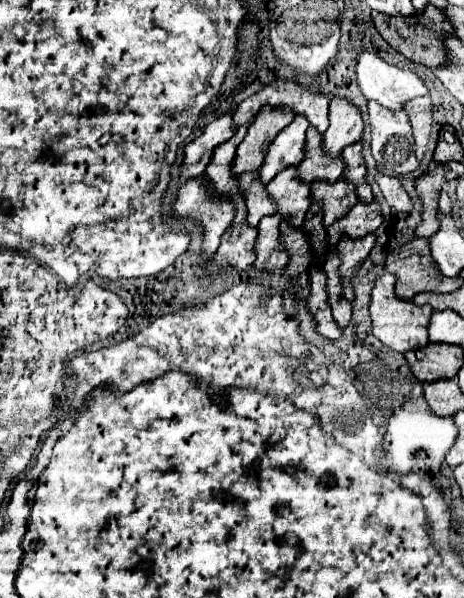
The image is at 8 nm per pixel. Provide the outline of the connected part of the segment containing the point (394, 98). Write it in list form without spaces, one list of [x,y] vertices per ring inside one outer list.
[[[370,50],[358,56],[356,78],[368,100],[376,100],[390,110],[402,110],[408,100],[428,94],[426,84],[412,70],[386,64]]]

